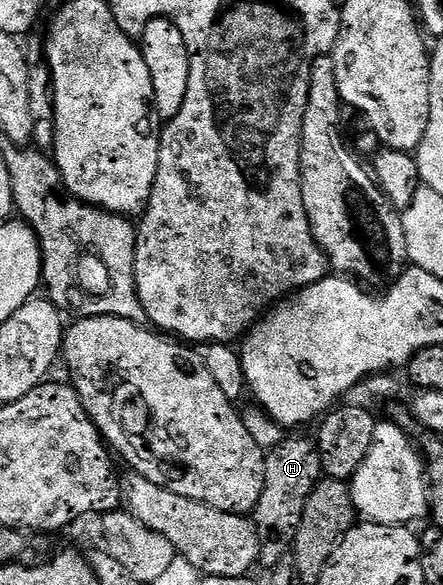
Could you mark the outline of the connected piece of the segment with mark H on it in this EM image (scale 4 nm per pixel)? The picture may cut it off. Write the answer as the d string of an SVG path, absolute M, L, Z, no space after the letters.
M281 438L264 456L264 484L262 497L258 497L258 505L254 512L255 526L261 532L272 531L275 527L295 529L302 521L302 509L306 509L310 493L321 478L320 454L315 442L311 438Z

